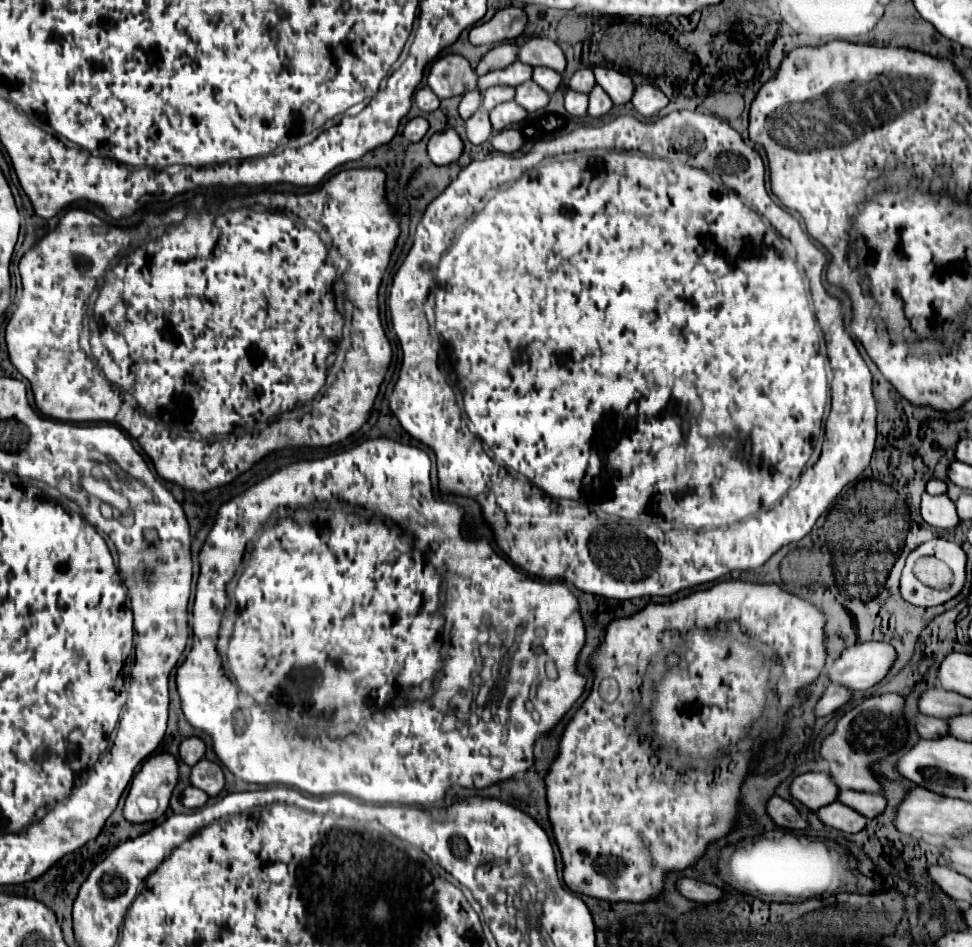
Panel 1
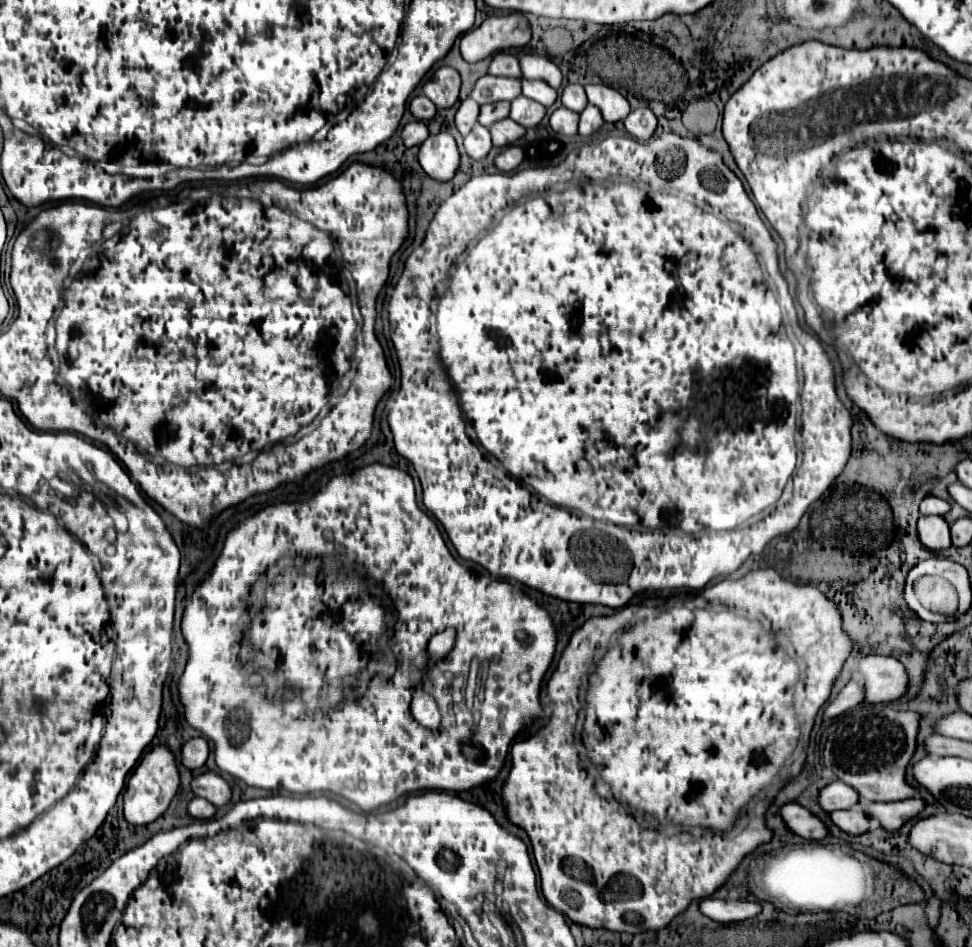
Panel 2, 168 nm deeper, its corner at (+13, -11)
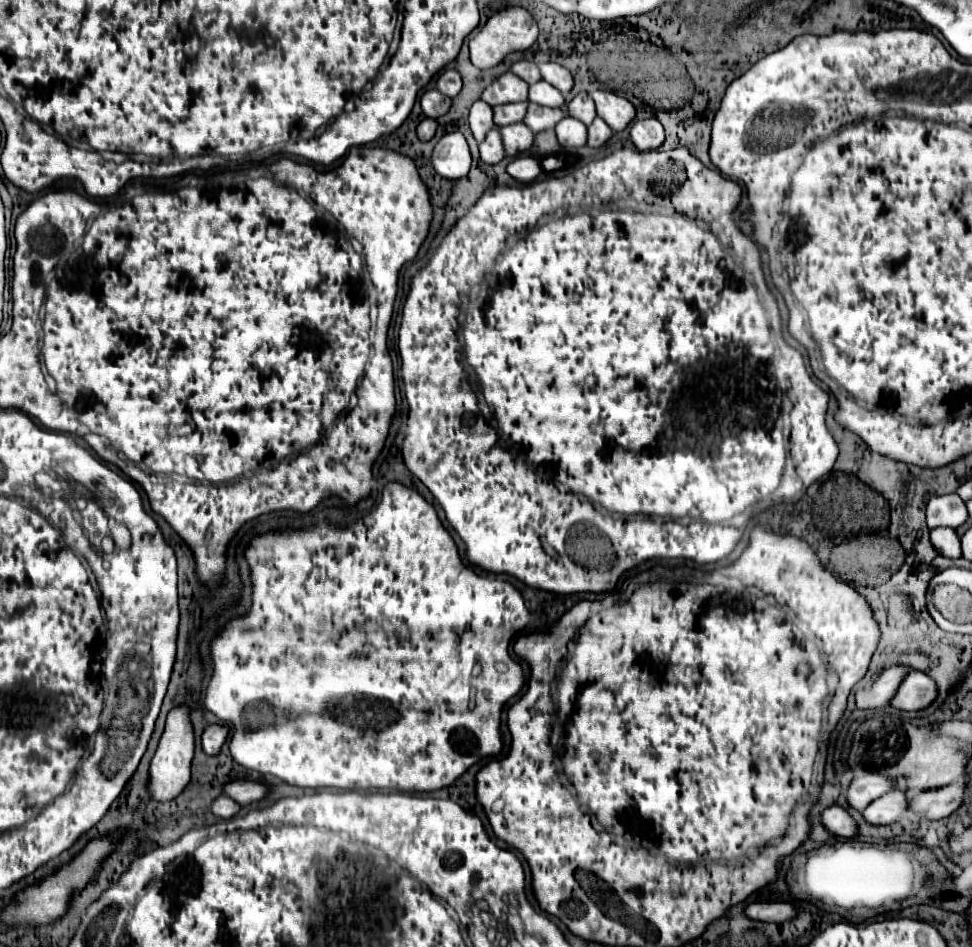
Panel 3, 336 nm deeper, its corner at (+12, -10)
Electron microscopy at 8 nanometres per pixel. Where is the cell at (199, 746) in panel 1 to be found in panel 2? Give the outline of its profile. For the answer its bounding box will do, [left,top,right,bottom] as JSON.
[181,737,209,769]

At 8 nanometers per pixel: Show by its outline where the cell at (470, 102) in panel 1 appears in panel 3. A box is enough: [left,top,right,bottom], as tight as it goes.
[468,100,496,142]

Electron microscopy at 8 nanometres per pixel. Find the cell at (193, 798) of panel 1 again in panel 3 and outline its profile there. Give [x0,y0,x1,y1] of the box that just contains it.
[212,796,242,820]

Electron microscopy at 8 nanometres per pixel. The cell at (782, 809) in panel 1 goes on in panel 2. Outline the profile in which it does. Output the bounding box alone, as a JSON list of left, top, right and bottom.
[779,803,827,839]

